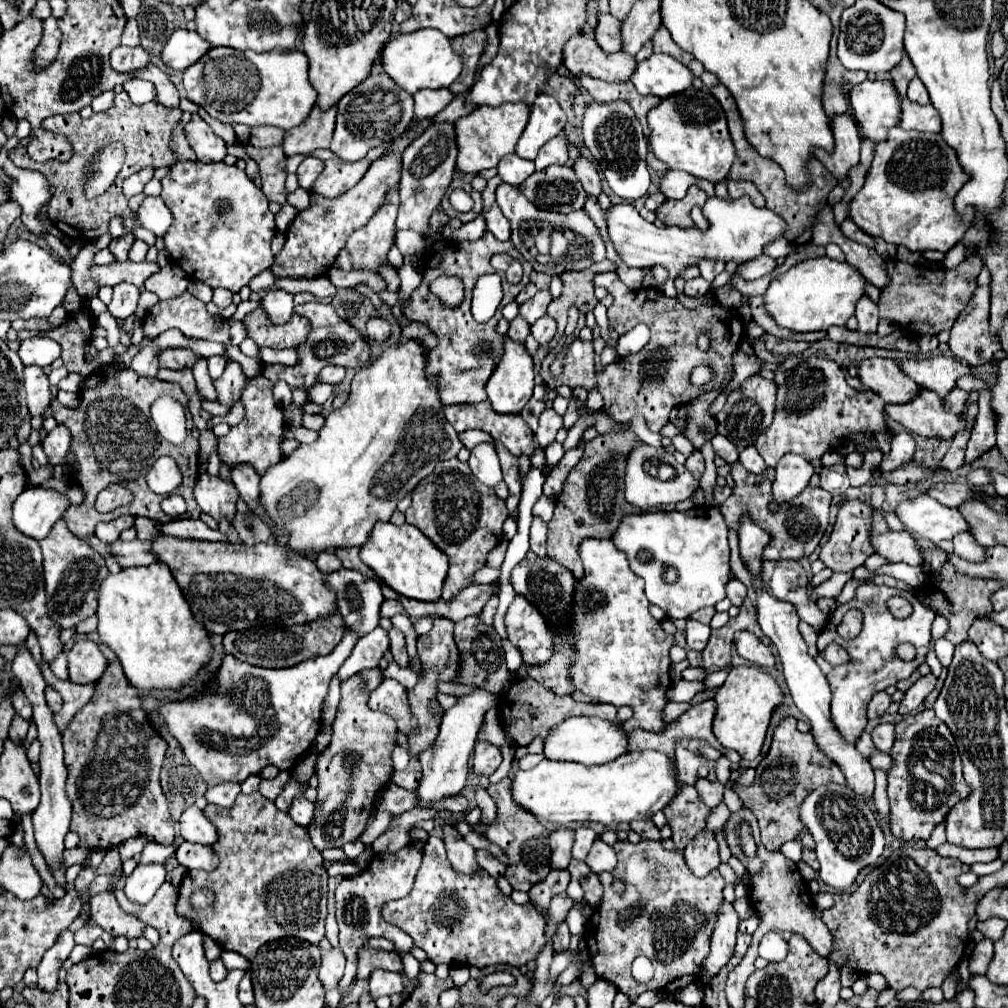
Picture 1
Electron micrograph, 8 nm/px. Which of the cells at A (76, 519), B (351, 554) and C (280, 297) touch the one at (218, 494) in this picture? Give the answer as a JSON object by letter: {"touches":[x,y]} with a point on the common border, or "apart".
{"A":{"touches":[194,496]},"B":"apart","C":"apart"}

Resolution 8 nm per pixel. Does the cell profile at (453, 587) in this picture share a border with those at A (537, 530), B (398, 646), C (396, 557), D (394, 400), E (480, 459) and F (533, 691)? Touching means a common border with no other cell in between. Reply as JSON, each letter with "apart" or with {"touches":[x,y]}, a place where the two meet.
{"A":"apart","B":"apart","C":{"touches":[435,548]},"D":{"touches":[431,471]},"E":{"touches":[478,479]},"F":"apart"}

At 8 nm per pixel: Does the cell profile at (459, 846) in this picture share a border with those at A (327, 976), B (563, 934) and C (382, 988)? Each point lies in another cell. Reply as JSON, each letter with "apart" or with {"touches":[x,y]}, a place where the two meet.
{"A":"apart","B":"apart","C":"apart"}

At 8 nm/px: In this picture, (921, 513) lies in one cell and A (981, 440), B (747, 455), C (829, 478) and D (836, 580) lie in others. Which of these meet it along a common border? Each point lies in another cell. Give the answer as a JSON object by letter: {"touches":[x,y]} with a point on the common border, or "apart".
{"A":"apart","B":"apart","C":"apart","D":"apart"}

